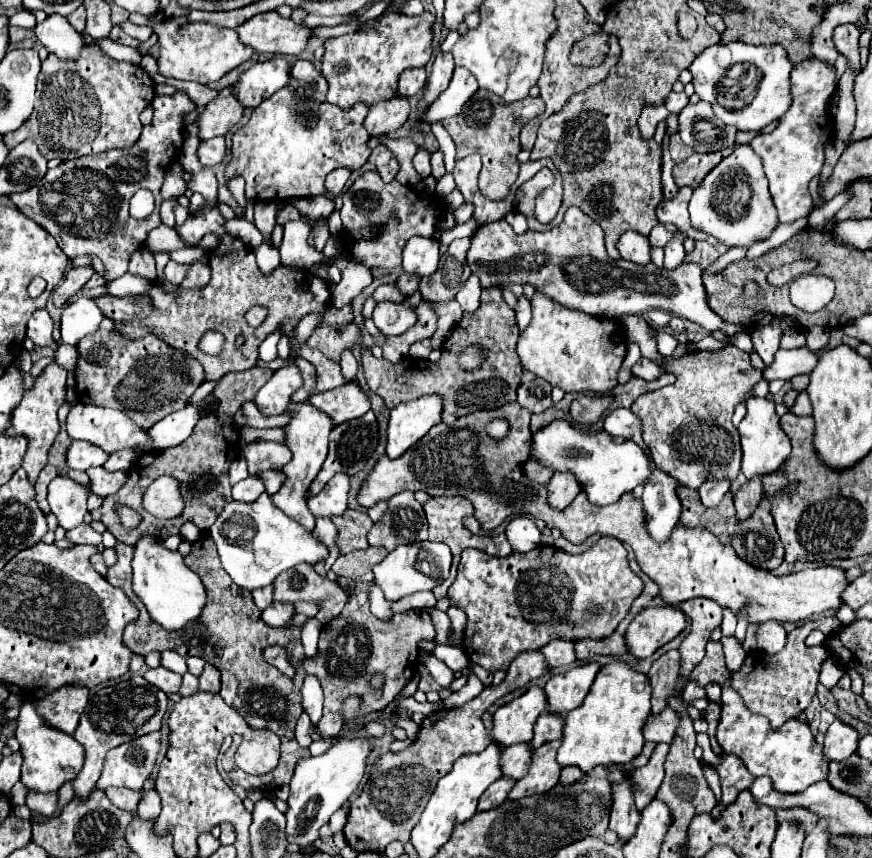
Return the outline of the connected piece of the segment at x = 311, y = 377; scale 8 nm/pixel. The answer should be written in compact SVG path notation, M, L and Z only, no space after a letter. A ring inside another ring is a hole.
M298 358L297 365L299 365L299 369L301 369L303 387L301 387L297 393L293 393L291 399L293 399L295 403L301 403L301 401L307 401L307 397L311 395L316 384L317 376L314 366L307 360Z

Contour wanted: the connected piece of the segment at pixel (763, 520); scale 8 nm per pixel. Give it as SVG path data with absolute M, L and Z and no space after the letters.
M679 487L679 497L683 501L683 515L681 515L681 523L685 527L705 527L707 531L711 531L723 545L731 545L735 549L735 553L747 561L749 565L753 567L759 567L759 569L767 569L767 571L773 571L777 569L781 563L783 563L783 543L777 535L777 527L775 527L775 521L773 521L773 515L771 515L771 501L769 499L763 499L757 507L757 511L747 519L747 521L737 521L735 519L735 509L733 509L733 501L731 501L731 495L727 493L725 499L721 501L719 507L713 507L713 509L707 509L703 507L701 499L699 499L699 493L693 491L693 489L687 489L687 487Z

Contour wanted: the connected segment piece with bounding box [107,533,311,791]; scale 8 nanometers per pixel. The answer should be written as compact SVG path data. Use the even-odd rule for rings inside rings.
M203 533L193 543L191 553L185 557L187 567L197 571L207 587L207 605L203 609L203 615L181 631L173 631L173 633L163 631L157 623L151 621L147 609L143 607L139 597L131 591L131 559L133 559L135 545L117 541L115 551L117 551L117 563L107 569L107 581L121 587L139 609L139 617L131 625L125 627L125 633L123 633L125 645L137 655L147 655L149 651L173 649L179 655L183 655L185 659L191 655L197 655L197 657L203 657L205 661L213 663L221 671L223 685L221 685L219 693L227 701L227 705L237 709L243 715L243 719L249 723L251 729L269 729L269 731L277 733L281 739L281 759L279 759L279 765L271 773L261 775L261 777L247 775L243 771L233 773L233 769L237 769L235 761L221 757L223 769L229 773L233 783L243 789L253 787L253 789L261 789L261 791L271 791L271 789L277 789L279 785L291 783L295 763L299 759L311 755L309 749L301 749L295 739L295 725L297 725L299 715L303 713L301 683L305 679L305 673L303 673L303 669L297 673L297 685L295 685L295 679L289 679L279 669L267 665L261 657L261 651L269 645L285 645L291 651L291 655L295 655L295 659L301 657L303 647L301 647L301 639L299 639L299 625L293 625L287 629L273 629L273 627L265 625L261 621L261 609L255 607L251 593L247 589L241 589L237 583L233 583L233 579L221 567L213 539ZM167 643L173 643L173 645L167 645Z

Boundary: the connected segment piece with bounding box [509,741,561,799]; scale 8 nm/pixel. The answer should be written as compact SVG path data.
M551 741L533 753L529 773L517 781L517 785L509 793L509 799L523 799L527 795L545 793L559 781L561 767L555 759L557 749L559 749L559 741Z

